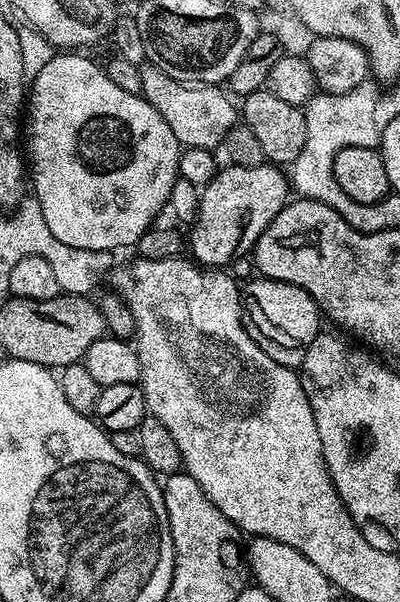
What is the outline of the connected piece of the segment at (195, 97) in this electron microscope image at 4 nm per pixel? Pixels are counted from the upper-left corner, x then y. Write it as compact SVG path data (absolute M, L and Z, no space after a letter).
M150 63L145 64L139 72L144 100L151 103L154 111L162 115L162 119L166 119L170 131L174 131L181 146L189 149L202 147L213 151L223 146L224 136L238 123L238 109L232 106L233 98L219 84L193 85L179 81Z

